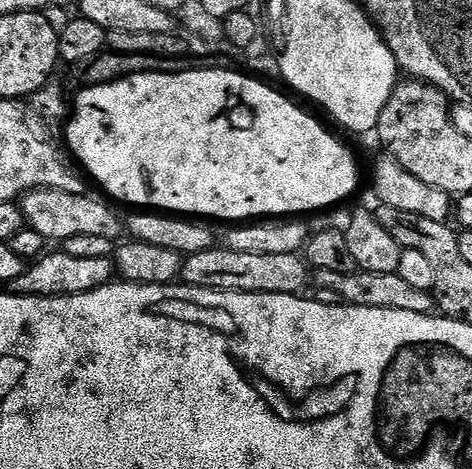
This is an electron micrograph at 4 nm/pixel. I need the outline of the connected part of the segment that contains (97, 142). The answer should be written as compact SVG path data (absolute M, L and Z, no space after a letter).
M234 69L220 71L188 71L187 73L137 73L131 77L121 77L119 81L109 81L103 85L88 85L78 98L73 98L72 112L64 125L66 141L74 152L74 157L90 172L89 180L99 185L107 198L127 201L134 207L149 207L154 211L165 211L170 215L193 215L198 219L219 217L230 223L246 223L251 219L286 219L291 215L306 215L329 205L346 201L358 189L358 165L354 157L313 117L298 105L293 105L282 93L277 93L270 85L245 77Z

